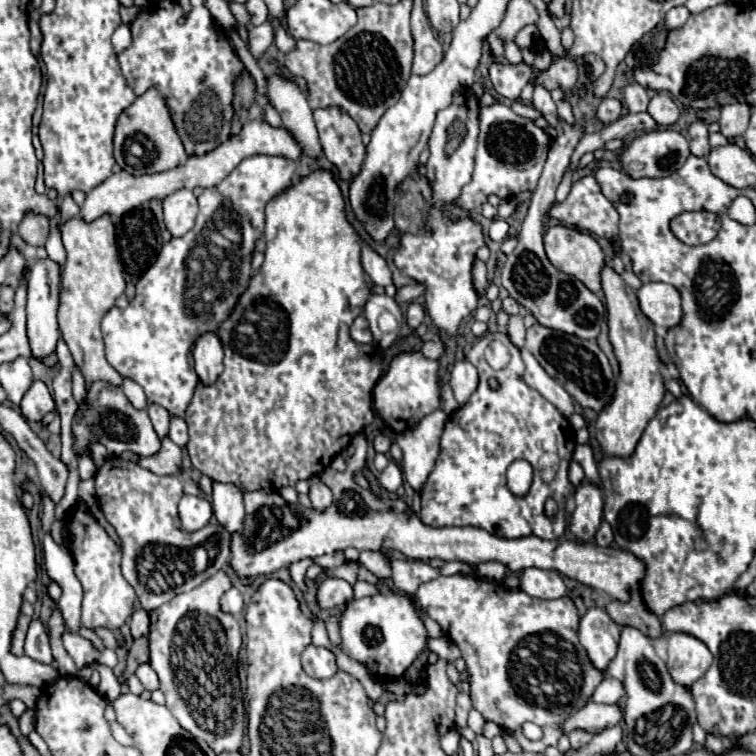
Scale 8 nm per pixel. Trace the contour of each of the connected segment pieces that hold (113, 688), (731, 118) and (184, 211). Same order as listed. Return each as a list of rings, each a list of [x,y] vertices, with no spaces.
[[[95,662],[93,668],[101,674],[101,682],[99,682],[99,686],[97,686],[97,692],[99,692],[103,698],[107,698],[109,702],[113,702],[113,700],[121,694],[121,684],[117,682],[113,670],[111,670],[109,666],[99,664],[99,662]]]
[[[741,102],[723,106],[721,108],[721,118],[719,118],[721,134],[725,138],[743,136],[747,126],[749,126],[749,112],[751,112],[751,108],[747,104],[741,104]]]
[[[177,190],[163,198],[165,226],[173,236],[181,236],[193,228],[197,216],[197,198],[191,190]]]

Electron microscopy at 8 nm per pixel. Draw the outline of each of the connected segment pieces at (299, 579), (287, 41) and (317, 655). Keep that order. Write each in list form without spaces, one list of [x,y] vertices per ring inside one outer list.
[[[305,558],[305,560],[299,560],[299,562],[293,562],[291,566],[289,566],[289,570],[291,570],[291,576],[293,576],[293,580],[301,586],[303,584],[303,578],[305,578],[305,572],[307,572],[307,568],[313,564],[313,560],[311,558]]]
[[[277,28],[277,30],[275,30],[275,44],[277,44],[277,48],[279,48],[283,54],[289,54],[289,52],[295,50],[295,38],[289,36],[283,28]]]
[[[309,645],[301,654],[303,670],[313,678],[331,678],[337,672],[333,652],[323,647]]]

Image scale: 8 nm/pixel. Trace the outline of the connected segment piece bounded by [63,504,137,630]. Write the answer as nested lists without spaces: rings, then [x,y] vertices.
[[[75,504],[63,518],[67,530],[67,546],[75,560],[75,576],[83,584],[83,606],[81,606],[81,626],[85,628],[109,628],[119,630],[127,618],[133,614],[135,590],[121,574],[121,550],[113,538],[99,526],[99,522],[89,514],[85,504]]]

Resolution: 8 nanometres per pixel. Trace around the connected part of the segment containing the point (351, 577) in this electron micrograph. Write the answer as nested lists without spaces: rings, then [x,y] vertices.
[[[347,562],[345,566],[341,566],[341,568],[337,568],[337,570],[331,570],[337,578],[343,578],[343,580],[349,580],[351,584],[355,582],[355,576],[357,576],[357,564],[353,564],[353,562]]]

